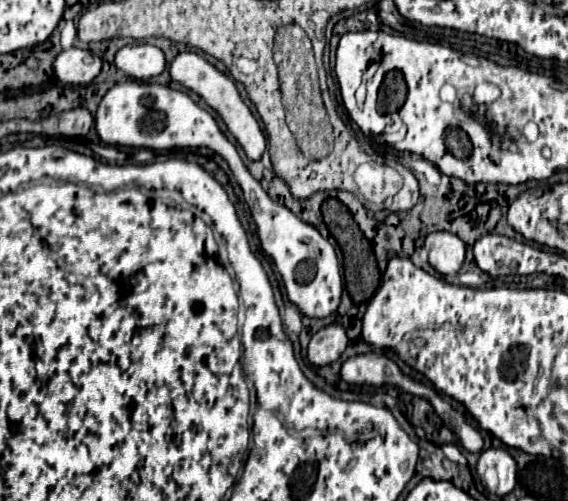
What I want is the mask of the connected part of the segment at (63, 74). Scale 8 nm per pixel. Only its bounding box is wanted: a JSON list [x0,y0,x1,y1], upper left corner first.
[53,47,101,85]

